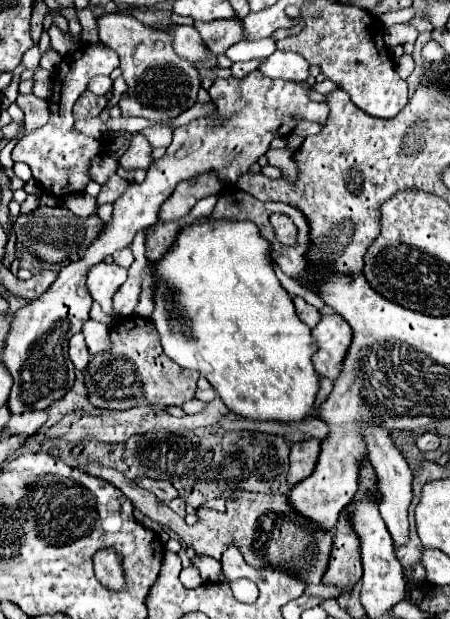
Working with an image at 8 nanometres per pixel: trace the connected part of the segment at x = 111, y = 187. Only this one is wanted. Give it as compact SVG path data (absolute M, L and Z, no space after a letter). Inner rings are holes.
M118 174L110 176L108 182L102 186L100 194L98 194L98 204L104 204L104 202L112 202L116 200L116 196L120 196L120 192L124 190L124 186L128 186L128 180L120 178Z

